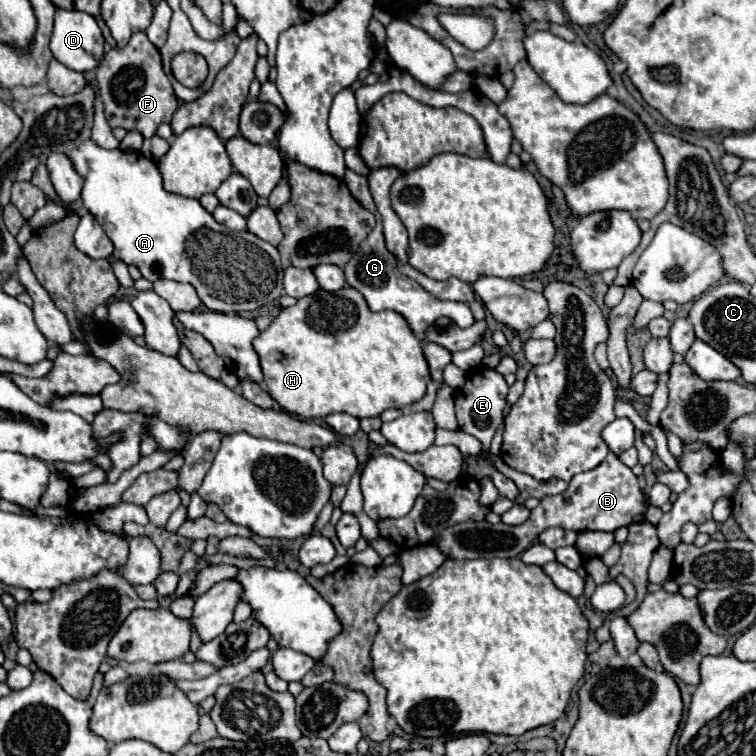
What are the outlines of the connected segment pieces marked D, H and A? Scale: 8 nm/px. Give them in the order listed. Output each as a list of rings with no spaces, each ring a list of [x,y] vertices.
[[[61,8],[55,12],[55,26],[51,36],[51,52],[55,60],[59,60],[71,70],[89,72],[99,66],[99,60],[103,58],[103,44],[105,38],[91,14],[79,10],[61,10]]]
[[[349,284],[345,288],[341,288],[339,292],[327,292],[327,290],[317,290],[311,296],[301,298],[295,306],[291,308],[283,308],[279,312],[279,316],[271,322],[271,326],[267,330],[263,330],[255,340],[253,346],[259,354],[261,360],[261,368],[263,368],[263,376],[265,376],[265,384],[269,388],[269,394],[273,396],[273,400],[279,402],[279,406],[289,412],[289,414],[297,414],[299,418],[323,418],[327,414],[333,412],[345,412],[357,418],[371,418],[371,416],[381,416],[381,412],[385,412],[387,408],[409,408],[411,404],[415,404],[417,400],[421,400],[427,392],[427,384],[431,382],[431,372],[427,368],[427,360],[423,356],[423,342],[415,336],[415,332],[411,332],[411,328],[407,328],[407,320],[403,320],[403,316],[399,316],[399,312],[371,312],[367,308],[367,302],[363,300],[361,292],[355,292],[355,288],[351,288]]]
[[[85,140],[79,148],[69,152],[69,158],[75,170],[85,176],[83,184],[83,204],[103,226],[111,242],[115,244],[113,256],[125,264],[133,264],[141,270],[143,278],[155,282],[159,278],[193,284],[201,302],[223,314],[253,312],[257,308],[273,304],[283,294],[283,266],[279,250],[269,242],[257,238],[253,232],[233,232],[227,226],[219,224],[197,200],[169,194],[163,190],[161,174],[157,164],[145,158],[139,152],[125,154],[121,150],[105,150],[95,146],[91,140]]]

